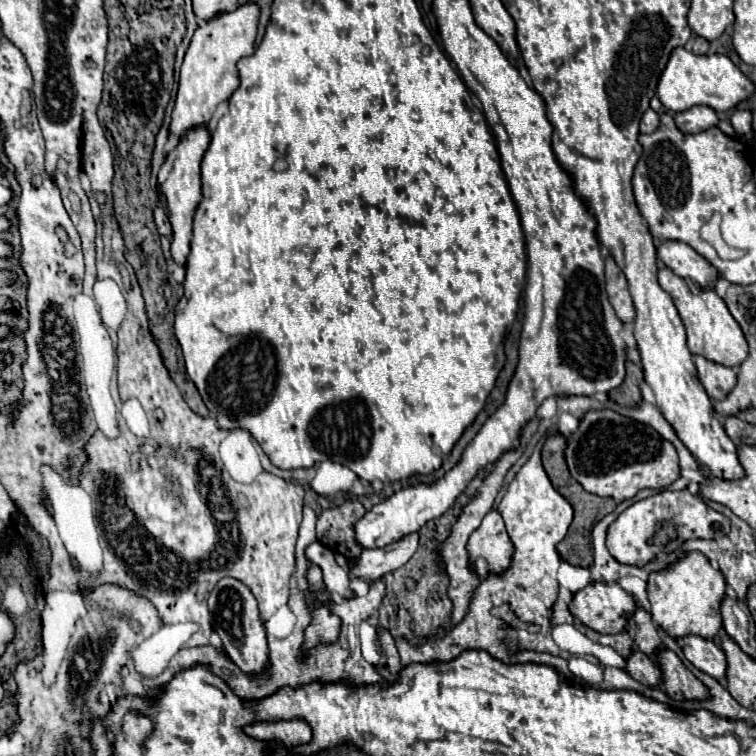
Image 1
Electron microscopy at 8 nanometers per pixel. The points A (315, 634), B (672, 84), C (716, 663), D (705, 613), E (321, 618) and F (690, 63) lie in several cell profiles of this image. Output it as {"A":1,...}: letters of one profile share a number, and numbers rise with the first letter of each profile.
{"A":1,"B":2,"C":3,"D":4,"E":1,"F":2}

